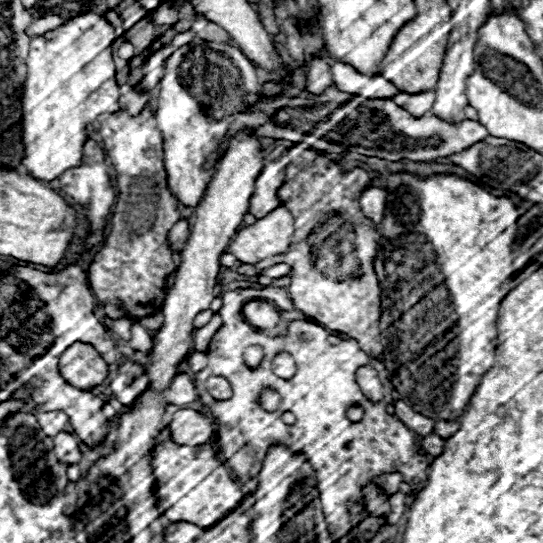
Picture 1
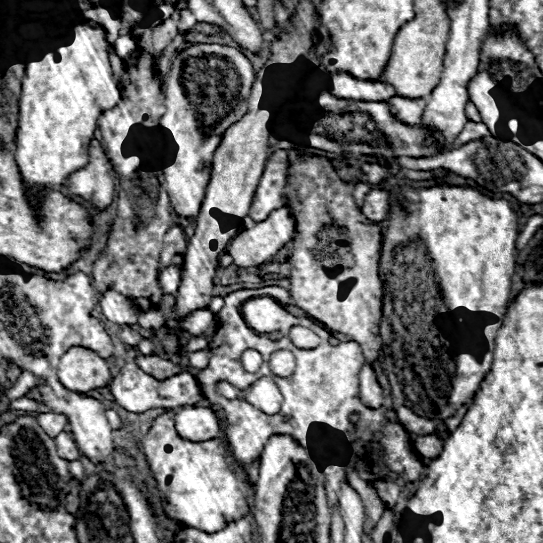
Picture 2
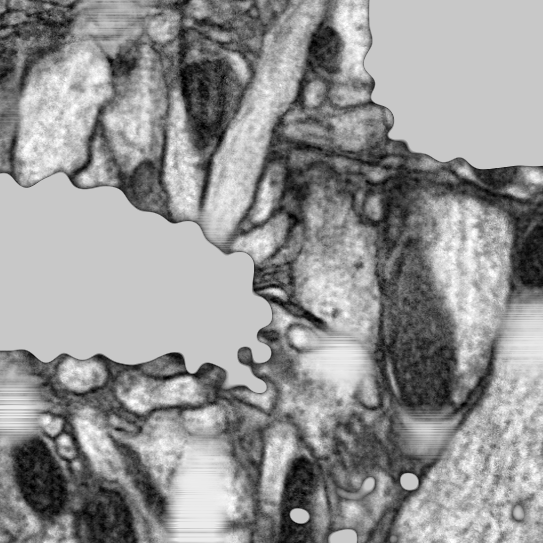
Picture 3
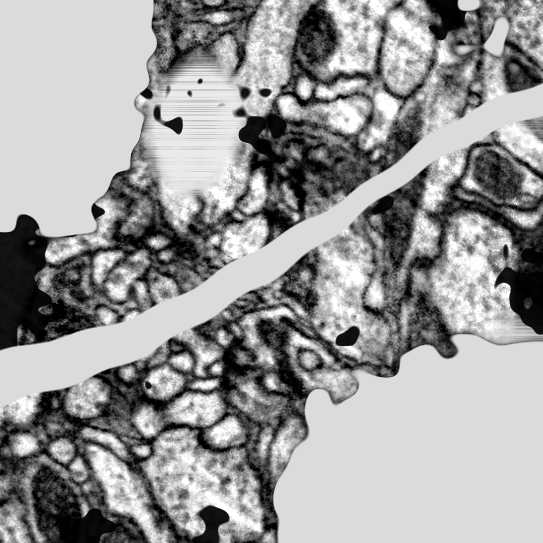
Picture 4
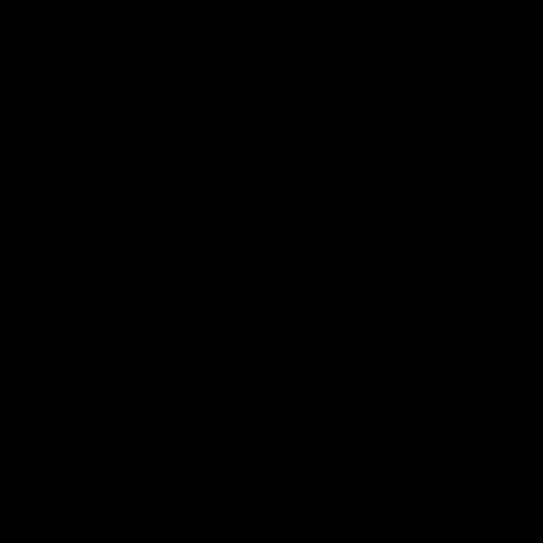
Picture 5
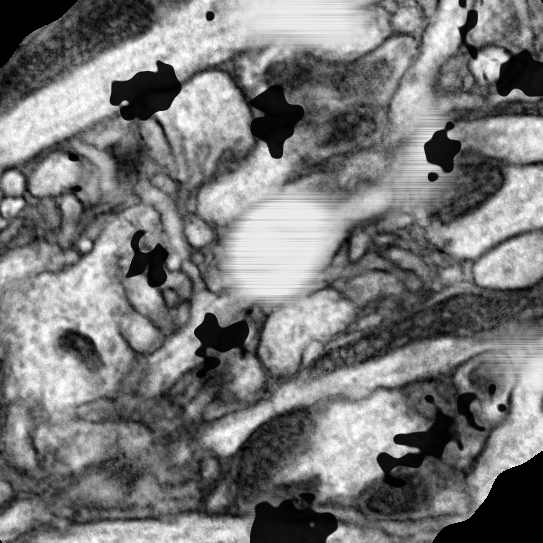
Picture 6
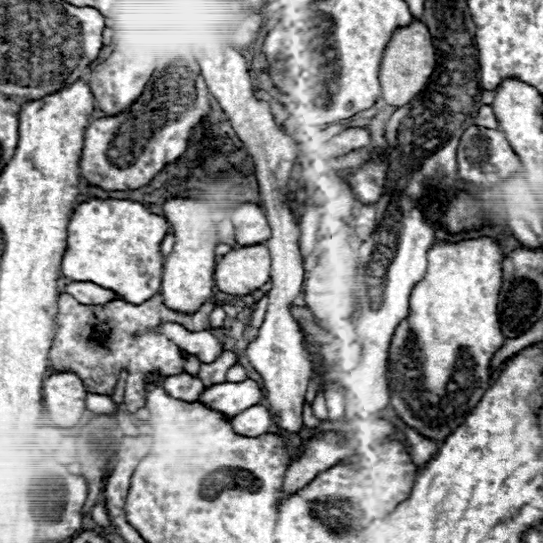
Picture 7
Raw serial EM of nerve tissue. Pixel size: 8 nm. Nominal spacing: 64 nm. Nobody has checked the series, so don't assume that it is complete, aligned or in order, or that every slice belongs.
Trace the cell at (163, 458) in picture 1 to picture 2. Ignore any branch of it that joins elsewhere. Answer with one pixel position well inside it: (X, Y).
(198, 486)

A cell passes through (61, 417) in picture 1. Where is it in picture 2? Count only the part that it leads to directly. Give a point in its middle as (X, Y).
(54, 424)

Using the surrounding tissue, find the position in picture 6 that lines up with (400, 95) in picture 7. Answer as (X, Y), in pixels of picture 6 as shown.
(485, 276)

